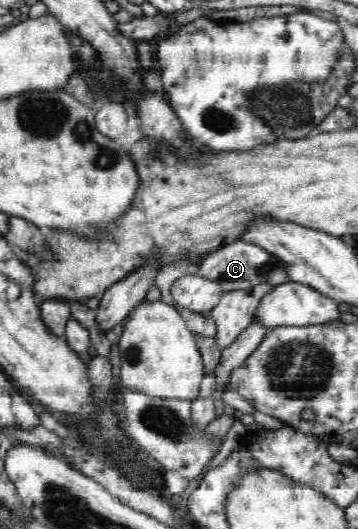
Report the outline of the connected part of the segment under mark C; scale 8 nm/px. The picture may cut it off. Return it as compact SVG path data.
M241 242L230 244L220 251L213 252L201 263L200 268L189 272L201 274L202 278L209 278L222 287L223 292L242 291L260 285L282 285L291 281L291 274L287 262L282 261L277 254L272 254L257 242Z

